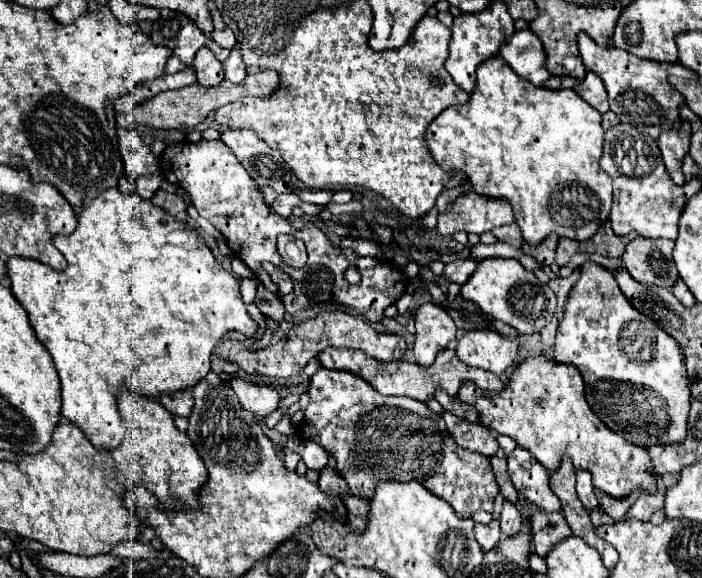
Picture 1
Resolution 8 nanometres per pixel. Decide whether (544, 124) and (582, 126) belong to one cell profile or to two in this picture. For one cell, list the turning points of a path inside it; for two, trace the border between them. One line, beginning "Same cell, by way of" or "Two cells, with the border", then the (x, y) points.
Same cell, by way of (563, 126)

